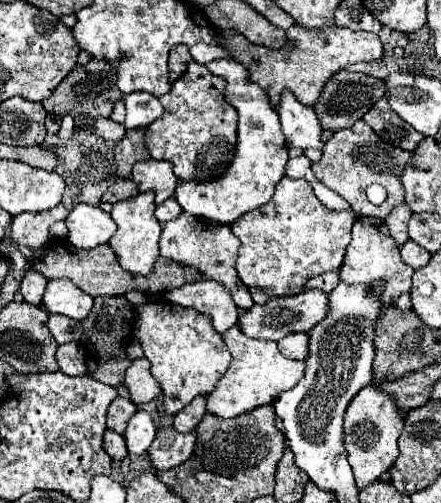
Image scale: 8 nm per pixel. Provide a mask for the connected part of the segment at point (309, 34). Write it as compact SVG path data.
M293 25L287 29L287 37L291 39L289 49L267 49L255 43L249 43L245 35L239 35L235 29L219 31L223 35L221 47L231 53L231 57L239 63L243 63L249 69L249 79L261 85L269 97L273 107L277 109L279 105L279 95L283 89L289 89L301 103L307 107L315 105L325 81L341 67L349 63L359 63L359 61L375 61L383 57L383 47L381 39L375 33L355 33L351 29L343 27L323 27L319 31L303 31L303 27Z

